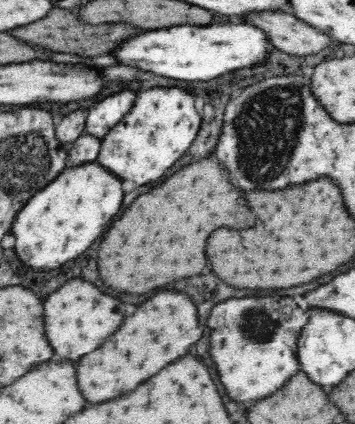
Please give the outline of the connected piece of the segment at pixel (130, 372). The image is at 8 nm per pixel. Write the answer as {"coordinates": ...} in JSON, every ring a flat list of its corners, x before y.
{"coordinates":[[161,291,139,305,133,315,125,317,123,325,107,339,107,343,103,343,103,347,79,359,79,389,91,403,115,399,159,373,177,357,183,357,201,337,203,331,199,329,197,307,193,301,179,291]]}

